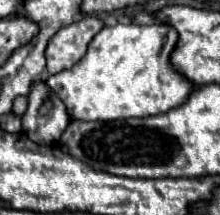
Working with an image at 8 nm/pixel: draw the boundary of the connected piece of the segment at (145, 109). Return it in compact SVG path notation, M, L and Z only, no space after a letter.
M115 24L105 26L89 44L85 58L69 70L47 78L75 120L101 120L163 114L171 106L179 106L187 98L187 90L195 86L171 66L171 52L163 52L167 40L167 24Z

